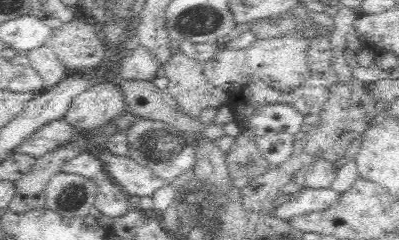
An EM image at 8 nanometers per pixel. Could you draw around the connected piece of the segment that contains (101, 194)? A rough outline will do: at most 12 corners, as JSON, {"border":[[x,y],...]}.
{"border":[[103,173],[95,207],[121,217],[134,206],[131,198]]}

